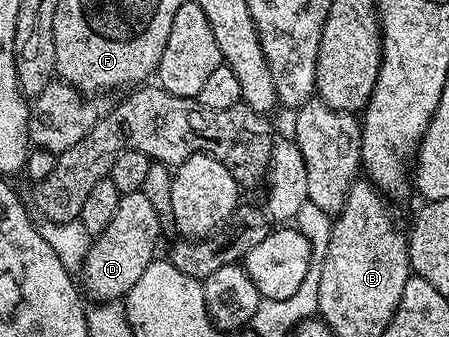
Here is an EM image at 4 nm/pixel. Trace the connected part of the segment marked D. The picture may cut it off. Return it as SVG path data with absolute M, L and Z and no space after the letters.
M140 191L122 193L119 207L115 207L115 219L111 219L104 231L92 238L85 261L80 265L79 277L82 277L84 292L89 292L97 303L116 302L127 296L131 287L135 287L135 282L143 276L147 263L154 261L156 253L153 252L157 249L161 232L161 220L159 215L155 215L155 207L151 207L147 195Z

